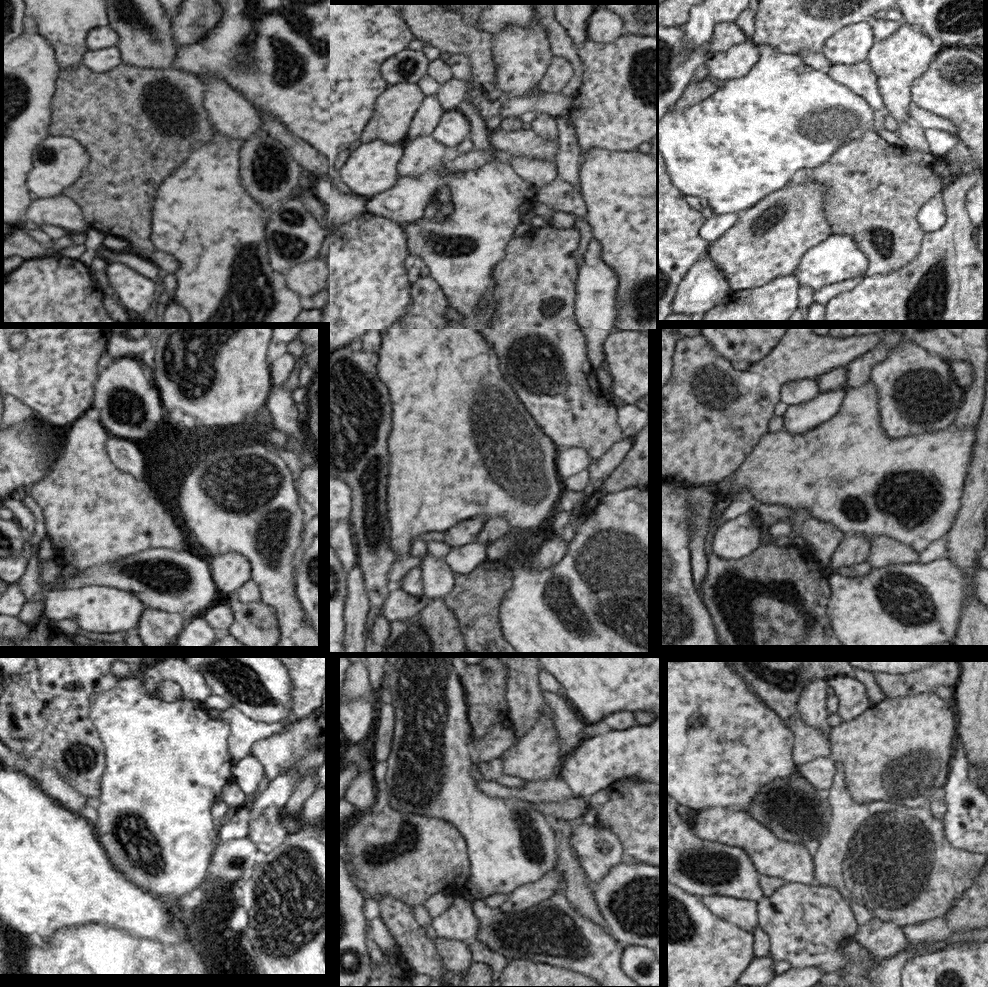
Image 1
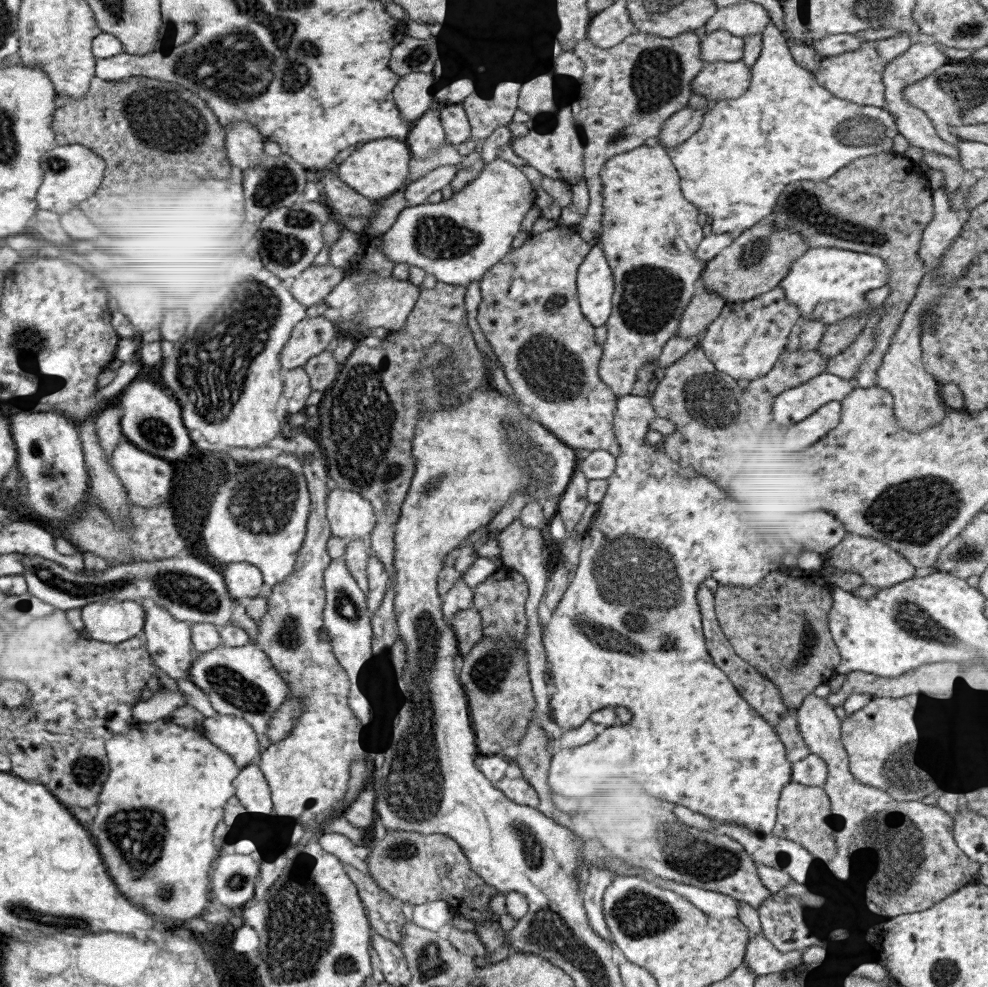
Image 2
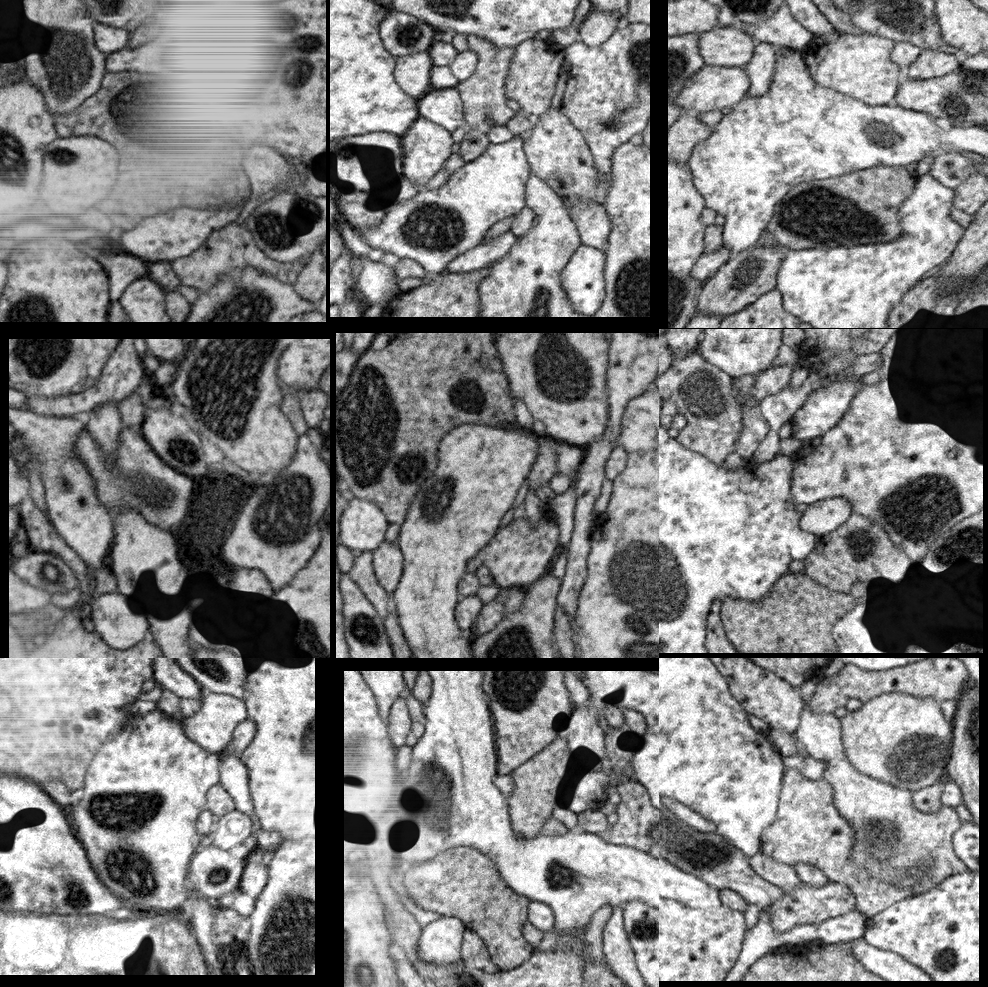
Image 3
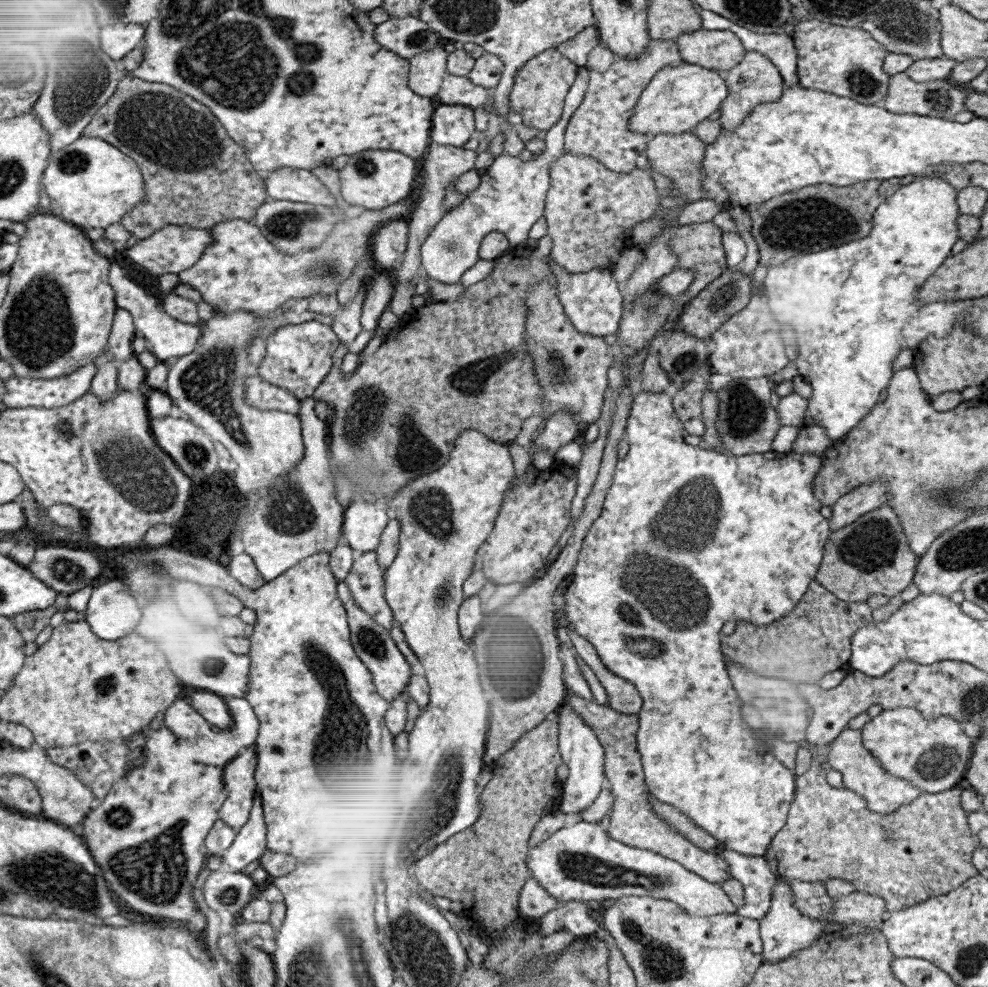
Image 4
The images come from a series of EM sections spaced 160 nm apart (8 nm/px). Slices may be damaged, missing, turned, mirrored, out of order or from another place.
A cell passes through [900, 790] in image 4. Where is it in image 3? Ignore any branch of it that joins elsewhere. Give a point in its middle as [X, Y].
[919, 838]

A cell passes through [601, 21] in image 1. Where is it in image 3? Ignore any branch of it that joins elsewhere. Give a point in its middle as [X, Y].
[598, 27]

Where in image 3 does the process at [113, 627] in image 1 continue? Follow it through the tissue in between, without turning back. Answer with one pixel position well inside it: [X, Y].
[122, 623]

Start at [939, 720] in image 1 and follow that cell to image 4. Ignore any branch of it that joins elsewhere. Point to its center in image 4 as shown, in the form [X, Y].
[933, 754]

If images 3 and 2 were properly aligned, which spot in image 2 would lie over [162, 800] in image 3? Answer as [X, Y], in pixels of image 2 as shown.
[176, 813]

